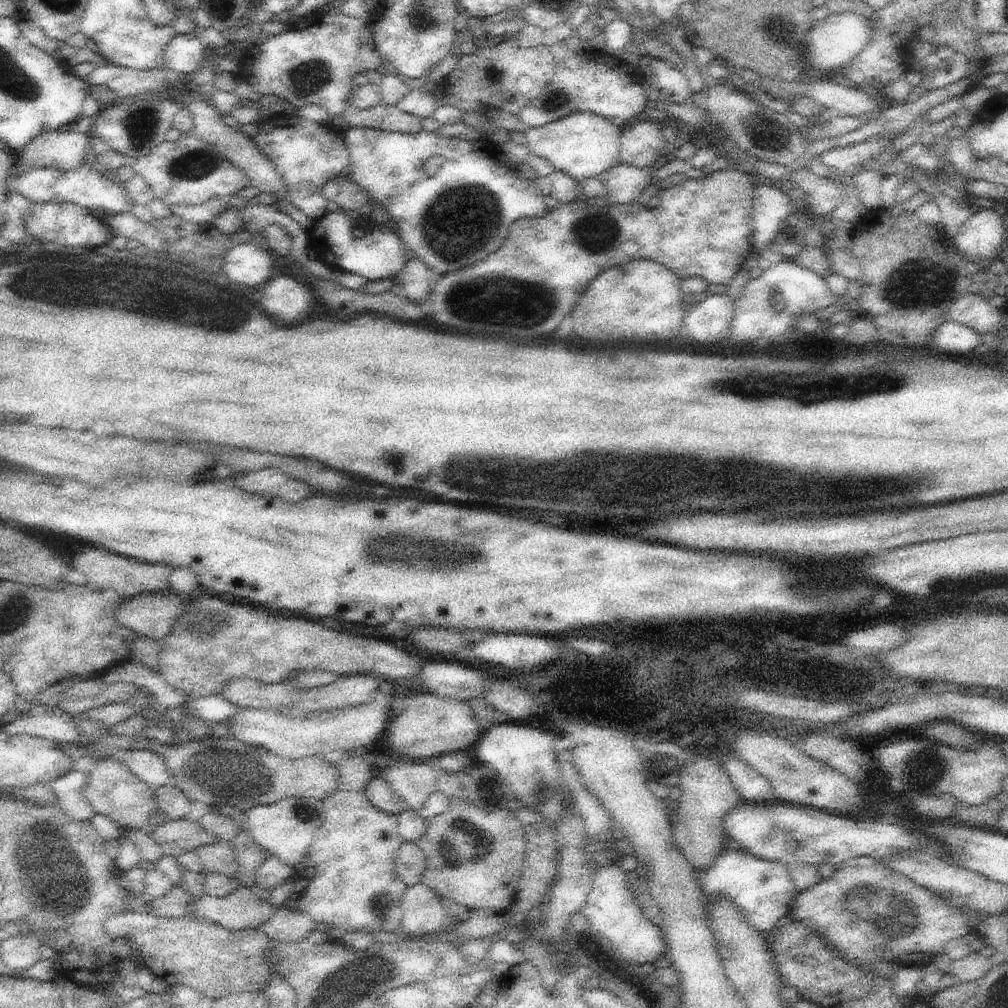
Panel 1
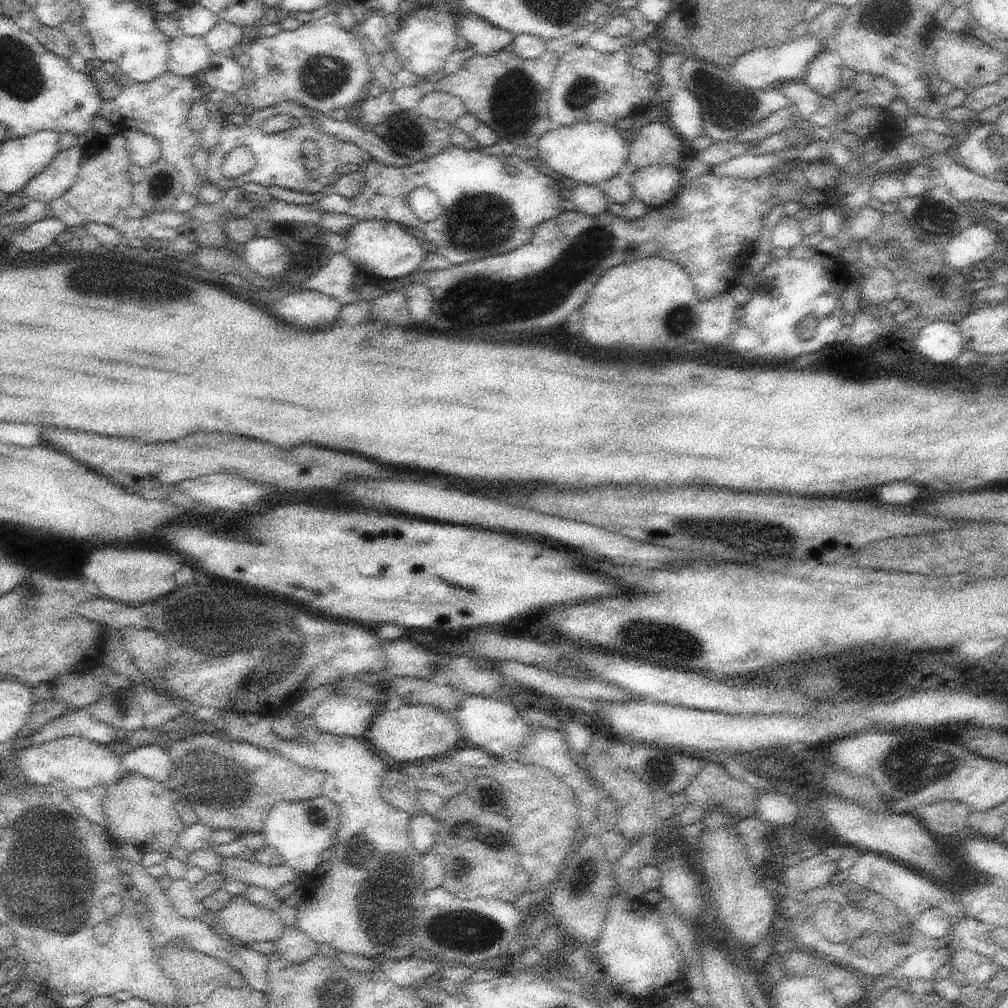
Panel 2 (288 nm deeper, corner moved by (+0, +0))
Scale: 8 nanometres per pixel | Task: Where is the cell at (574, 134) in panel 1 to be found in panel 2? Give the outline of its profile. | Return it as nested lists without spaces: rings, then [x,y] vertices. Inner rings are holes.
[[[577,122],[573,126],[553,126],[539,138],[533,152],[559,176],[567,176],[577,184],[599,188],[611,178],[619,176],[625,162],[629,160],[629,144],[619,136],[615,126],[609,126],[605,122]]]

